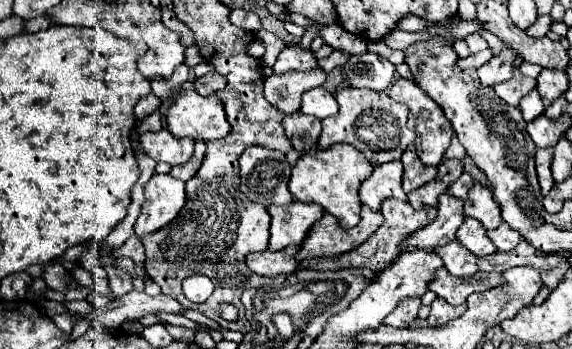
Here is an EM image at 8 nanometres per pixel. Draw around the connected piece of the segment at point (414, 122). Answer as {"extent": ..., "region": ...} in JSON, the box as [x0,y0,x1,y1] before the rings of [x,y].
{"extent":[389,78,453,166],"region":[[[405,78],[395,80],[395,84],[389,90],[389,96],[395,102],[407,104],[407,108],[409,108],[407,126],[409,126],[409,130],[415,132],[415,150],[417,150],[417,156],[421,158],[421,162],[427,164],[427,166],[437,166],[441,162],[441,158],[443,158],[443,152],[447,150],[447,146],[451,142],[451,136],[453,136],[451,122],[445,118],[441,106],[435,104],[415,82],[405,80]]]}

